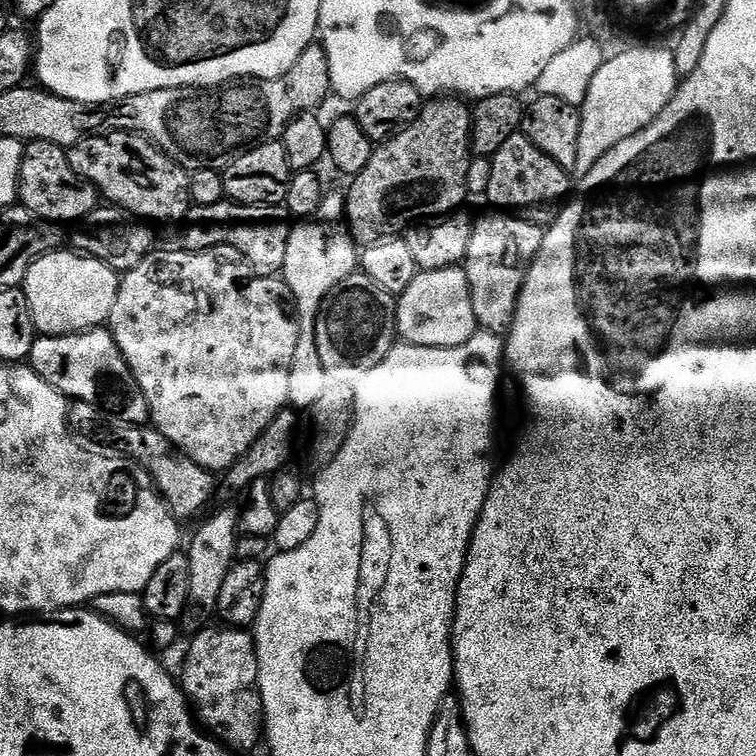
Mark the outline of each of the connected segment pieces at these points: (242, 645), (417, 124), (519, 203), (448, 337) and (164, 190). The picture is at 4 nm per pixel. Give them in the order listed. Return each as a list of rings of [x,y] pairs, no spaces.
[[[209,626],[191,637],[192,645],[184,660],[182,691],[194,709],[195,719],[225,749],[248,752],[262,740],[256,642],[251,631],[231,626],[219,627]]]
[[[436,98],[425,103],[416,121],[383,141],[363,170],[351,177],[349,184],[352,185],[346,189],[346,224],[351,235],[357,241],[371,242],[399,233],[417,222],[457,211],[463,205],[460,203],[464,200],[464,183],[468,180],[471,128],[472,113],[463,99]]]
[[[522,134],[502,142],[499,150],[490,157],[490,164],[492,169],[488,172],[488,200],[500,207],[497,209],[528,214],[531,208],[548,208],[556,203],[559,205],[569,195],[569,173],[566,169],[558,166],[558,162],[546,158],[546,154],[542,154],[542,150],[538,150],[538,146],[531,144]]]
[[[463,267],[443,268],[429,272],[417,271],[414,282],[406,286],[404,293],[394,304],[394,328],[405,344],[417,344],[423,348],[453,348],[462,346],[478,330],[474,308],[470,302],[470,286]]]
[[[108,130],[103,134],[89,134],[67,149],[67,153],[72,169],[82,179],[89,180],[97,193],[103,199],[104,196],[108,199],[105,201],[109,205],[123,208],[130,216],[151,222],[153,225],[176,223],[179,225],[187,217],[188,209],[193,207],[192,177],[188,169],[176,163],[167,152],[157,148],[155,144],[151,144],[145,136],[140,136],[137,132]]]

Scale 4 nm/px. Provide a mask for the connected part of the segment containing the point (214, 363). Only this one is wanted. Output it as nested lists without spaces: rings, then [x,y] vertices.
[[[154,250],[138,266],[120,276],[120,289],[114,298],[114,306],[108,315],[106,325],[111,332],[114,342],[122,358],[128,363],[132,377],[138,382],[142,394],[148,403],[151,423],[159,430],[170,443],[180,452],[190,457],[198,466],[205,468],[213,474],[227,473],[241,458],[248,454],[254,442],[274,422],[274,418],[289,407],[288,395],[290,394],[290,362],[294,362],[294,346],[298,346],[297,322],[290,315],[289,309],[284,309],[280,301],[282,288],[271,276],[257,276],[249,274],[243,267],[235,268],[224,260],[219,260],[219,255],[211,251],[189,252],[160,252]]]

